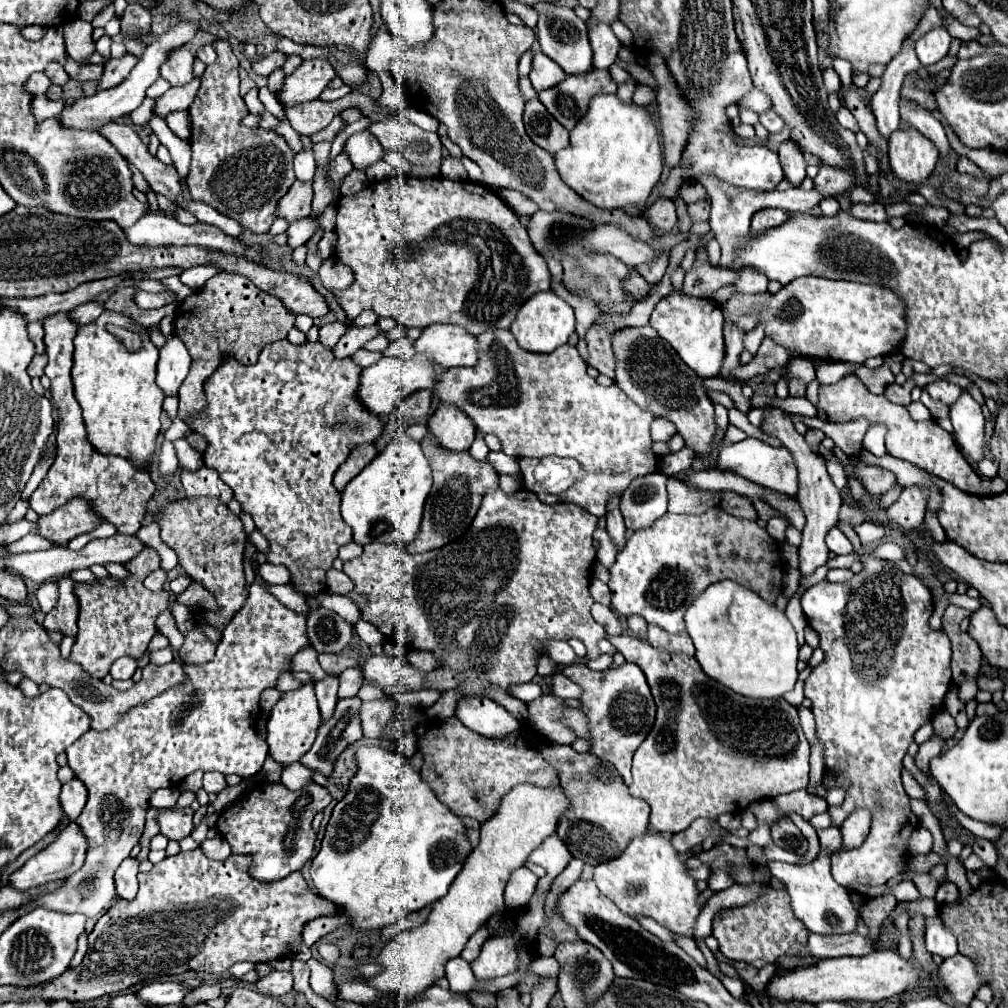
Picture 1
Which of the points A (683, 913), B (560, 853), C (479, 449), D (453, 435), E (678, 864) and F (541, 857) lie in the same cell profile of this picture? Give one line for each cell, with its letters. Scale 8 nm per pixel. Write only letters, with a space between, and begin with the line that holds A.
A E
B F
C
D

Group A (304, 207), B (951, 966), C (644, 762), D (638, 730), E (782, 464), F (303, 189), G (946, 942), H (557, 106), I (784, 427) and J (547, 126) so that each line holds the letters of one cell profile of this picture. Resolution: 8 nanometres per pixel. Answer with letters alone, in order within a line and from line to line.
A F
B
C
D
E
G
H
I
J

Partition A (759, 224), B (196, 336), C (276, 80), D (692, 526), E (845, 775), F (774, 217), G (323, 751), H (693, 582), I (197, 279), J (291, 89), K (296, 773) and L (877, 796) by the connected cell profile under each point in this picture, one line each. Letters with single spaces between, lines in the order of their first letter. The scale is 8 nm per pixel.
A F
B
C
D H
E L
G
I
J
K

